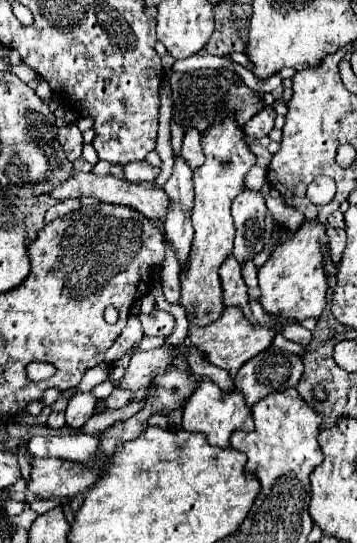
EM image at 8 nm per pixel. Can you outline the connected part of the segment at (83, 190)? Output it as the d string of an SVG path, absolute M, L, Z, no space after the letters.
M73 172L65 182L61 182L59 186L55 186L49 192L51 198L55 198L57 202L67 200L67 198L81 198L81 196L91 196L97 198L101 202L109 202L109 204L121 204L121 206L129 206L137 212L141 212L143 216L147 216L153 222L163 222L165 214L167 214L167 206L171 204L167 194L163 192L163 188L155 186L153 182L127 182L127 180L119 180L115 176L97 176L97 174L85 174L85 172Z

